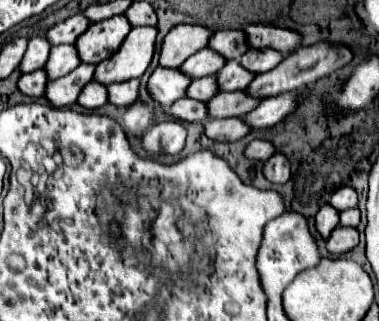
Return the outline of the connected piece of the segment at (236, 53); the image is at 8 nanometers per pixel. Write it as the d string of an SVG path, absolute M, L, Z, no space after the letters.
M231 29L215 31L207 47L223 55L225 59L239 59L247 51L247 45L243 45L243 31L231 31Z

